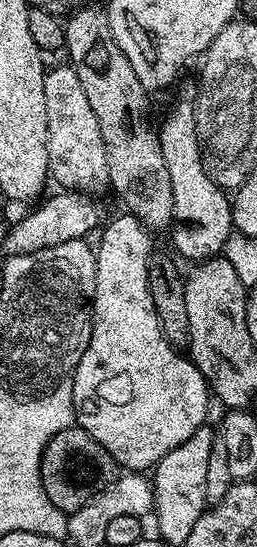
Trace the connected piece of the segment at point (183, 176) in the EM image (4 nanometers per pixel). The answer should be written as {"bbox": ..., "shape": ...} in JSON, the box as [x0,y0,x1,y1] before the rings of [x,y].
{"bbox":[158,100,234,263],"shape":[[[191,100],[178,102],[169,111],[164,126],[159,126],[158,136],[162,159],[166,159],[166,171],[170,171],[170,187],[174,191],[171,248],[181,258],[184,256],[188,263],[199,263],[223,254],[234,233],[232,203],[229,194],[218,188],[204,167],[204,156],[200,154],[200,140],[196,134],[195,104]]]}

